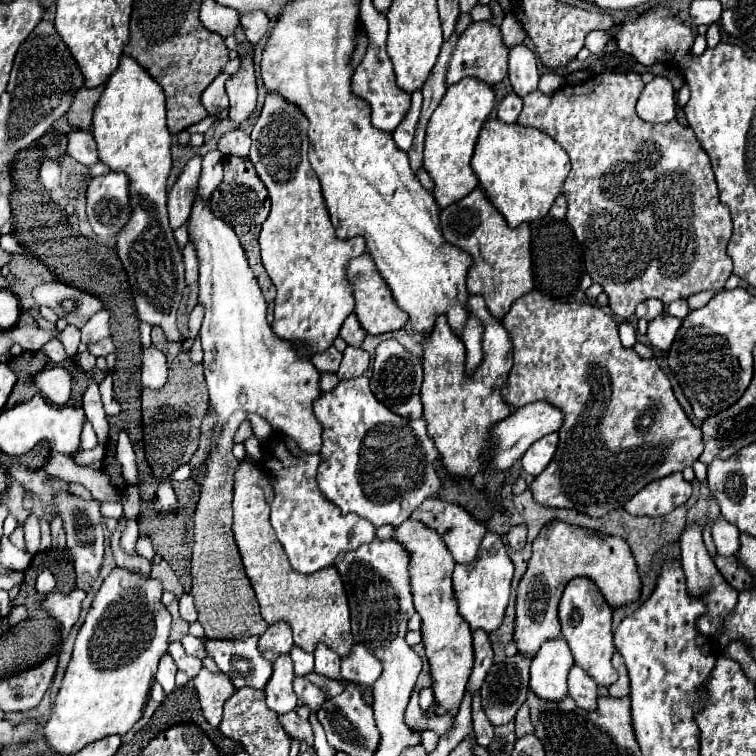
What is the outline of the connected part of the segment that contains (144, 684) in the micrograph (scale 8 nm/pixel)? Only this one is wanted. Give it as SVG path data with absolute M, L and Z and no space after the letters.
M114 568L104 578L88 610L88 616L76 636L72 660L66 668L58 696L50 708L50 720L44 726L48 748L52 752L74 754L86 744L108 734L122 736L142 718L150 686L154 684L158 660L168 652L170 624L172 616L162 604L162 582L158 578L142 576L140 572L130 572L126 568Z

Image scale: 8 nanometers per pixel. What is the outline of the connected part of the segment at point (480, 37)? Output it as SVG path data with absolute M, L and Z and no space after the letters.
M482 20L482 22L472 22L460 36L458 46L452 54L450 66L448 66L448 76L446 84L454 84L462 80L464 76L476 76L488 84L498 84L508 70L508 48L504 44L502 32L498 26Z

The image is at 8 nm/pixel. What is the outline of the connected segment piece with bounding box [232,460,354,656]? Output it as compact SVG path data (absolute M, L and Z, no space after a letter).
M242 460L238 474L234 474L234 500L232 500L232 534L242 556L244 570L252 582L256 598L260 602L262 618L268 624L286 620L294 632L294 644L306 652L314 652L320 642L330 646L336 654L346 656L354 644L350 632L348 600L342 592L342 580L338 570L322 568L314 574L300 574L290 568L284 548L280 546L274 528L270 524L270 502L274 498L270 478L248 460Z

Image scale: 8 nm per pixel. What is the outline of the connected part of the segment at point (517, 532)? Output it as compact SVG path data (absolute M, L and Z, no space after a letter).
M512 526L506 534L508 544L512 550L520 550L526 544L526 526Z

